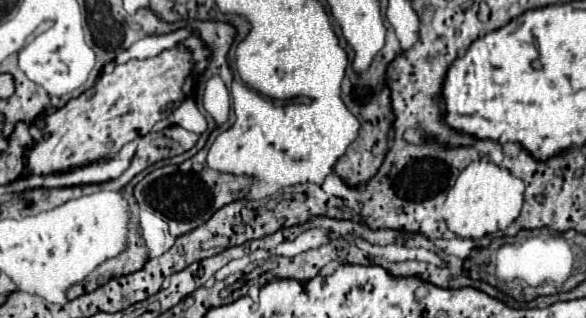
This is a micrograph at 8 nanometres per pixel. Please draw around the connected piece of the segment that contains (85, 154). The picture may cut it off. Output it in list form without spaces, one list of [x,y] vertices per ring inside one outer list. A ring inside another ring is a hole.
[[[172,48],[148,60],[118,64],[110,74],[102,72],[92,88],[44,118],[42,136],[24,150],[24,168],[36,176],[64,172],[114,154],[134,138],[146,136],[158,120],[168,118],[180,106],[182,84],[192,68],[190,52]]]

